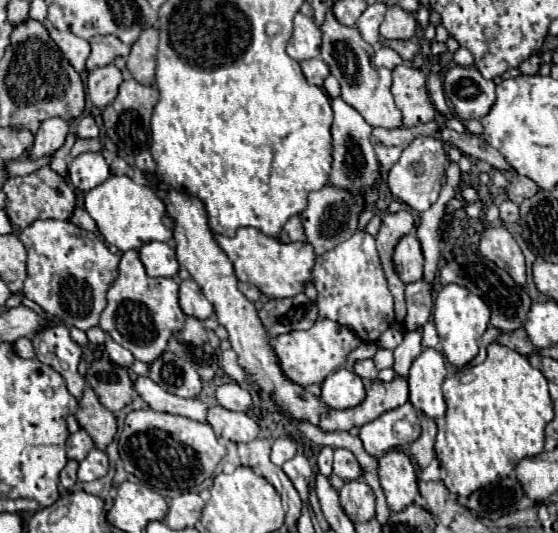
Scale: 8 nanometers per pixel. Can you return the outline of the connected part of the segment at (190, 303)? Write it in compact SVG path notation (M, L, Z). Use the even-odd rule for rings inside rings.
M187 279L187 281L181 283L179 305L181 305L185 315L197 317L197 319L207 319L207 317L211 317L215 313L213 305L205 299L205 295L201 293L199 285L193 279Z

